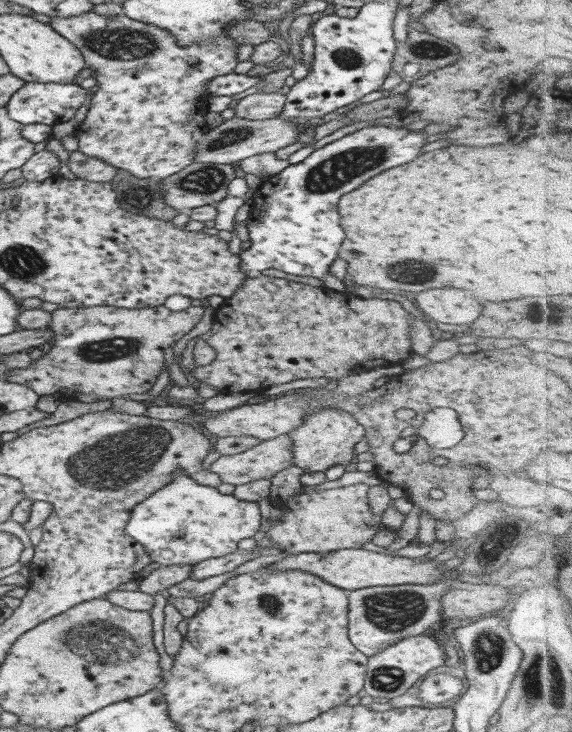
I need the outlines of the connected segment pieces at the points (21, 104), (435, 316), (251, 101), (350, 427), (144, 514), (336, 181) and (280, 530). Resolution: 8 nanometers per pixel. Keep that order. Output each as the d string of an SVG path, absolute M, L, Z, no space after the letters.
M24 82L19 90L16 90L5 105L7 116L19 124L46 124L53 126L59 122L65 122L74 116L81 104L89 103L92 94L87 89L75 84L59 84L53 82Z
M457 288L423 290L413 297L419 310L435 322L469 325L481 314L481 304Z
M279 91L249 94L234 106L234 116L254 121L275 118L282 111L285 99Z
M320 409L288 433L291 442L291 463L303 472L324 472L332 466L345 467L355 459L354 446L364 439L364 429L347 412Z
M174 471L174 478L169 484L161 486L159 490L155 490L145 500L141 500L131 508L124 532L145 549L151 562L157 562L159 566L193 565L208 558L232 553L237 549L239 540L252 538L255 535L259 525L261 525L261 516L256 501L239 500L233 495L218 493L216 487L197 484L180 471Z
M402 125L365 127L315 149L304 160L297 164L287 164L281 172L273 176L266 176L264 182L257 187L256 194L251 197L251 212L243 222L247 228L250 246L238 253L241 259L239 269L246 273L249 270L275 268L295 276L311 276L321 280L328 289L348 292L341 280L327 272L329 264L337 258L337 250L345 238L337 220L339 198L351 192L353 188L361 186L371 176L387 168L411 162L421 154L423 144L427 144L427 134L407 130Z
M363 483L323 490L313 490L313 485L302 486L293 498L283 502L275 500L281 509L281 520L273 524L268 538L280 547L279 550L293 555L360 548L384 528L380 517L371 514L367 488L367 484Z

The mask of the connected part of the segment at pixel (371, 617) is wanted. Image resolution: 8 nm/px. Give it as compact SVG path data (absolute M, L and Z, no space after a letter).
M453 576L449 580L439 580L436 583L428 585L421 584L403 584L397 586L377 586L365 587L357 590L350 590L347 596L347 618L349 618L349 641L351 644L365 654L366 657L373 656L381 650L385 650L388 646L393 646L398 640L409 638L410 636L421 635L424 630L435 626L433 622L437 622L441 618L439 600L441 594L445 594L447 588L455 586L457 580L461 581L462 577Z

